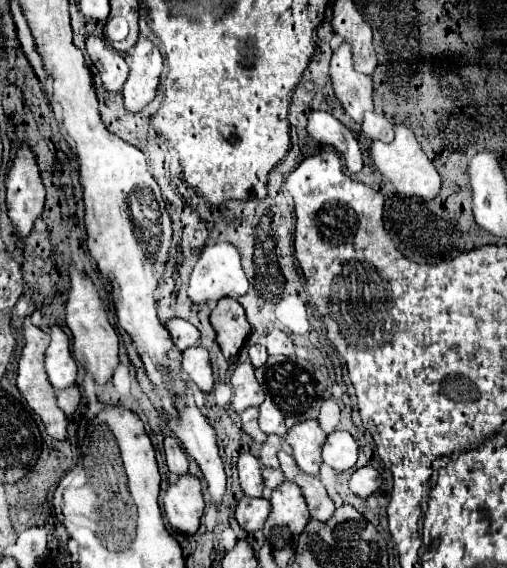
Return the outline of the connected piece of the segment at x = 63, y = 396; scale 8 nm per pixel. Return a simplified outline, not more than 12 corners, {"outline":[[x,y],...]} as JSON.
{"outline":[[78,387],[60,389],[58,407],[68,417],[80,403]]}

